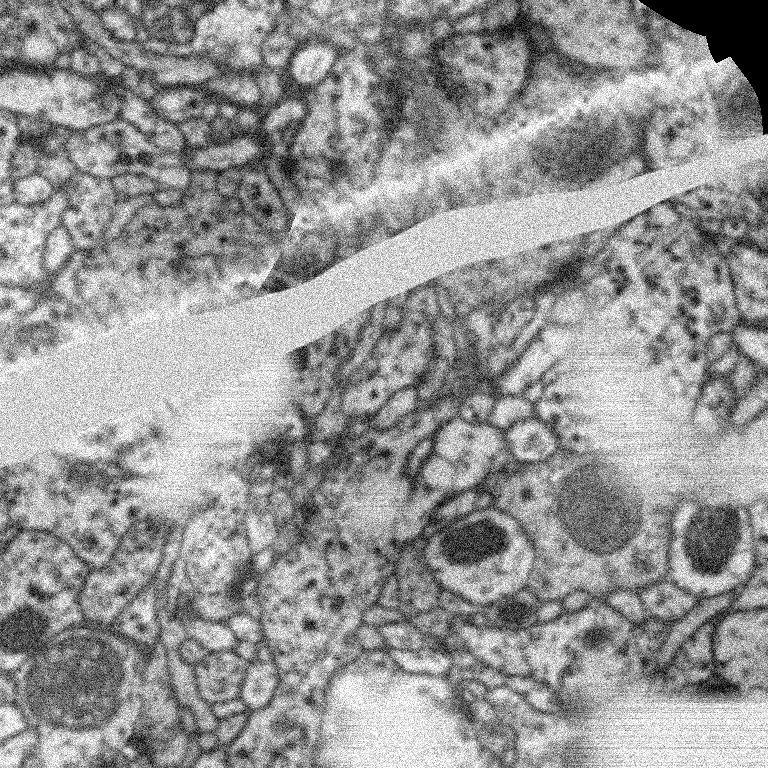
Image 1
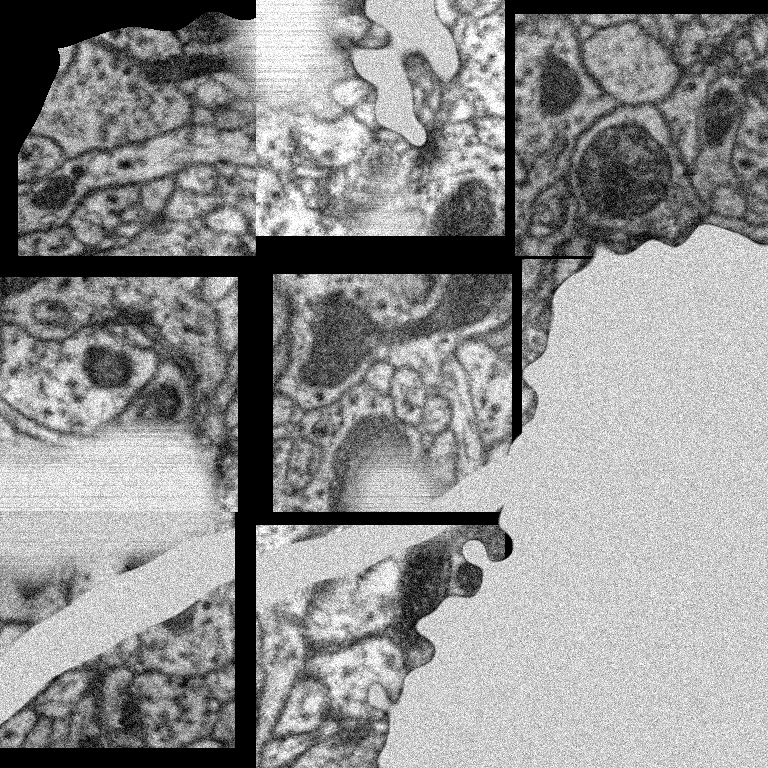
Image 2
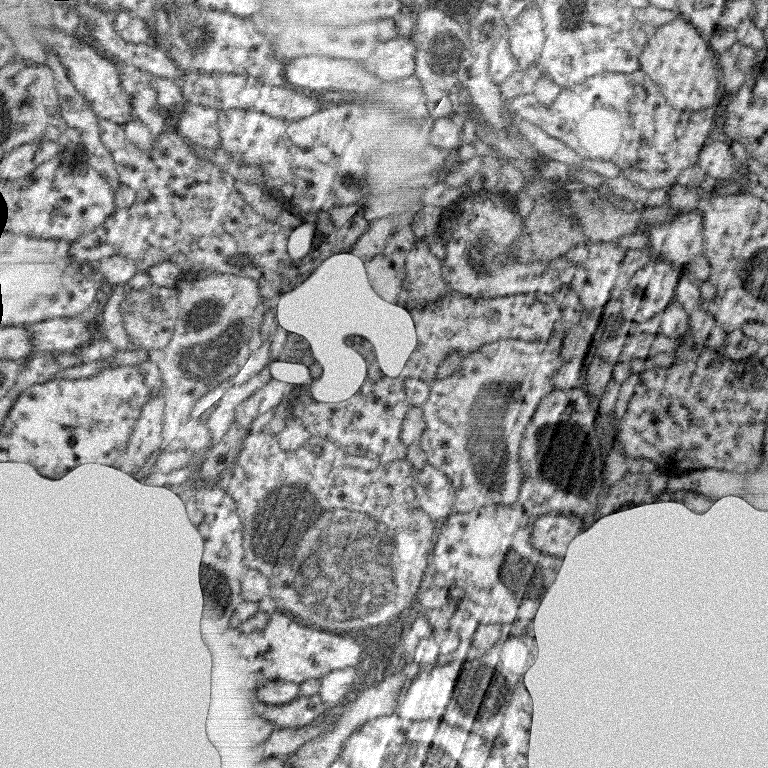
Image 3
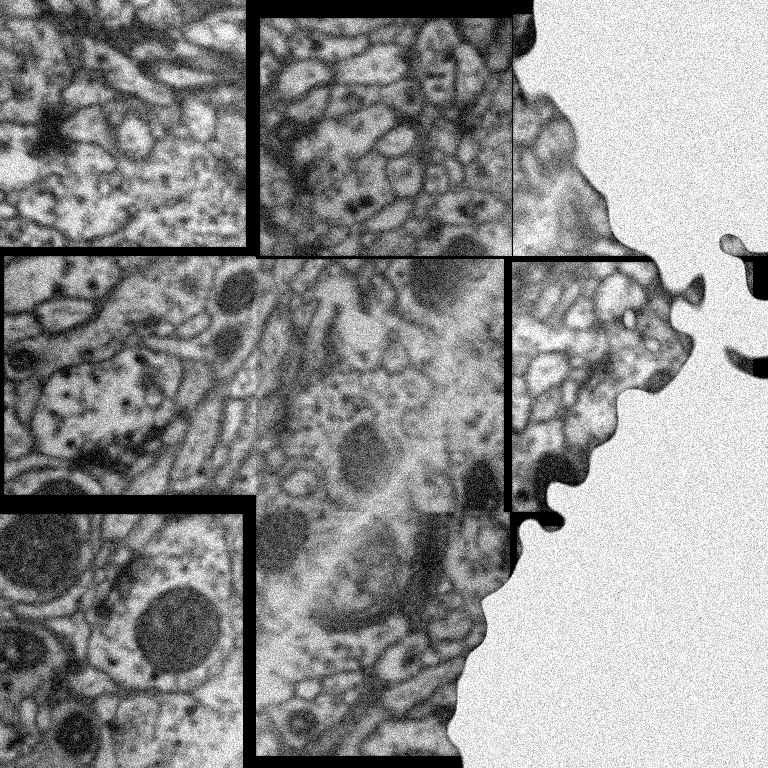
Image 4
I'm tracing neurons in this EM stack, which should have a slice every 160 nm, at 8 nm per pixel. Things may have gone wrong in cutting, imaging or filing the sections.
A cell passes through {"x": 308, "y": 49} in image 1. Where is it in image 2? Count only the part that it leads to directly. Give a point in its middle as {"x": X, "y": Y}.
{"x": 349, "y": 28}

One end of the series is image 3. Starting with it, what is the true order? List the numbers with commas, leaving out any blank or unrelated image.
3, 4, 2, 1

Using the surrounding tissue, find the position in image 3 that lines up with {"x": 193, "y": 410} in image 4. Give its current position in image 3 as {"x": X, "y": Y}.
{"x": 164, "y": 429}

